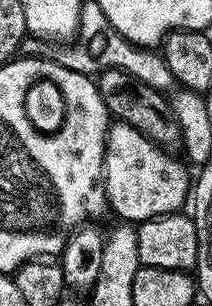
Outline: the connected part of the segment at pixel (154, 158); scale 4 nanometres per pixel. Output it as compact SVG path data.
M115 121L106 133L106 159L102 181L106 183L106 201L111 211L119 214L119 219L130 224L147 222L165 214L177 214L187 205L192 194L192 174L182 167L183 159L176 158L171 151L164 150L157 143L141 134L136 128L127 123Z

